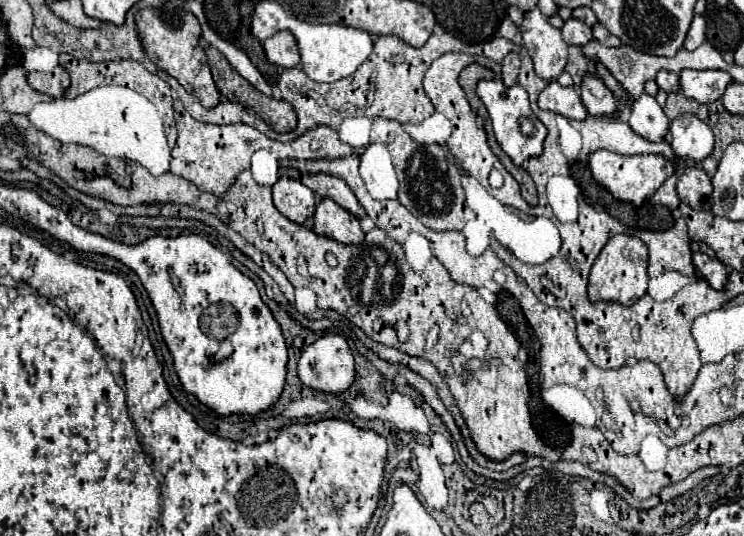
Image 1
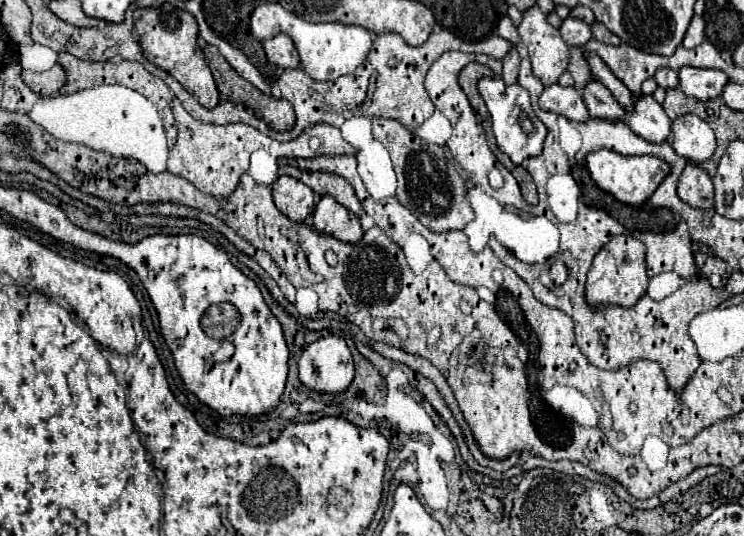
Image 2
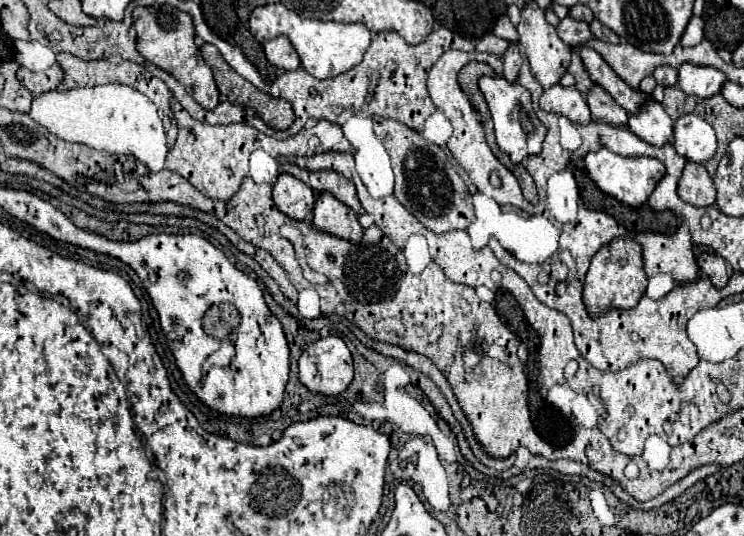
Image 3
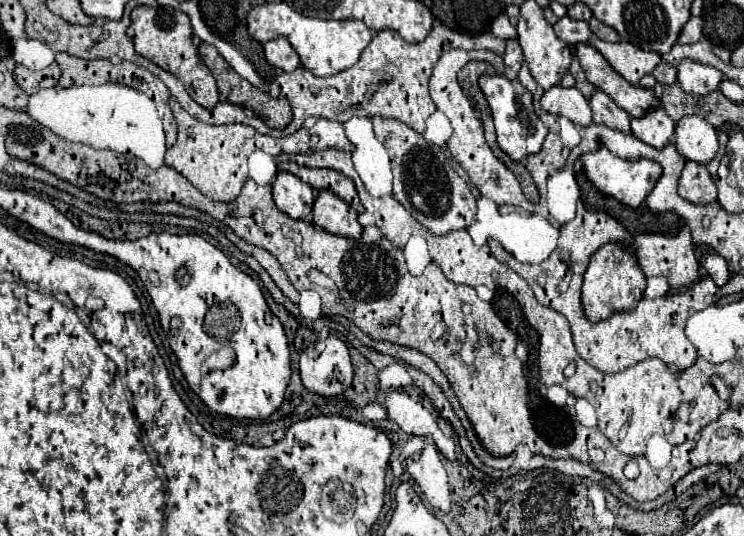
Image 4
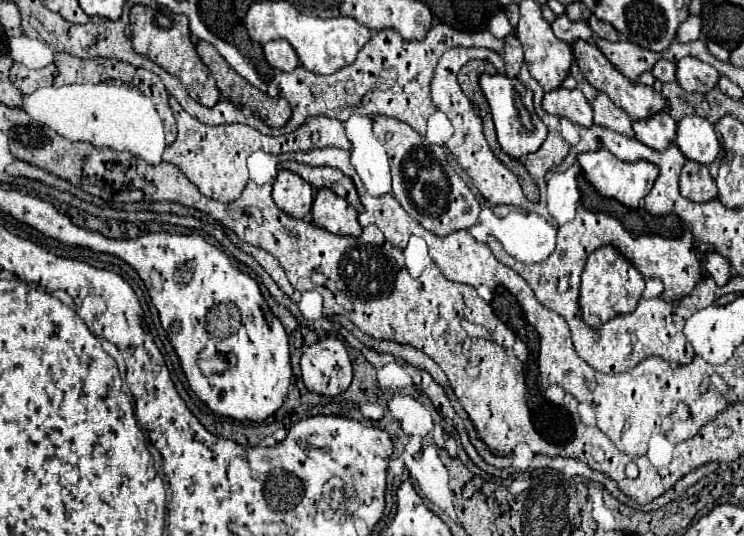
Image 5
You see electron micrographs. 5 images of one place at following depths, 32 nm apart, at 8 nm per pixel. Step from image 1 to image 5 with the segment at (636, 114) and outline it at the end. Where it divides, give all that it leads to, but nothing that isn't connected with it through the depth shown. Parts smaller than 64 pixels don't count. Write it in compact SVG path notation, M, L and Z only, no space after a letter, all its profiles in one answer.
M668 112L652 114L646 120L634 120L632 128L634 136L654 150L664 150L676 136L676 122L668 116Z

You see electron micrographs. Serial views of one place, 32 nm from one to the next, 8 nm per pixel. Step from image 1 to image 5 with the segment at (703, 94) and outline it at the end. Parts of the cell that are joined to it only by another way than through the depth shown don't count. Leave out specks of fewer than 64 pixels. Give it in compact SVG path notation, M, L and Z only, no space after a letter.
M686 56L684 60L680 60L676 64L676 80L686 92L708 94L710 90L714 90L718 86L720 76L722 74L714 66L704 64L690 56Z

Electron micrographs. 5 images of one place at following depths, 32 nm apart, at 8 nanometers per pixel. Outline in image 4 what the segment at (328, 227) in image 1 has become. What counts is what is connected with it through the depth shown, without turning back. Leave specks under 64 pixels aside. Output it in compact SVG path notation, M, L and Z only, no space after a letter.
M322 190L312 208L314 224L330 234L360 240L362 226L358 224L358 214L342 202L336 194Z

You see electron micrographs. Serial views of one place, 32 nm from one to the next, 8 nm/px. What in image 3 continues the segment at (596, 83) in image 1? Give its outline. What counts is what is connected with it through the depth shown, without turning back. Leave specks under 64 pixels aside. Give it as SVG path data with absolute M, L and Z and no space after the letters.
M594 84L586 92L586 102L590 106L594 120L604 120L606 124L624 124L626 126L626 120L628 120L626 110L620 108L602 86Z

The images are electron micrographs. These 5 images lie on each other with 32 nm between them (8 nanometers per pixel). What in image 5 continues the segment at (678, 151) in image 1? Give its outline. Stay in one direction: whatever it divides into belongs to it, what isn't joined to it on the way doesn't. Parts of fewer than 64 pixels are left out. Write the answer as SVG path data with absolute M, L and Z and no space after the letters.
M686 116L678 122L676 146L688 160L700 164L710 164L720 152L720 142L714 126L700 116Z

